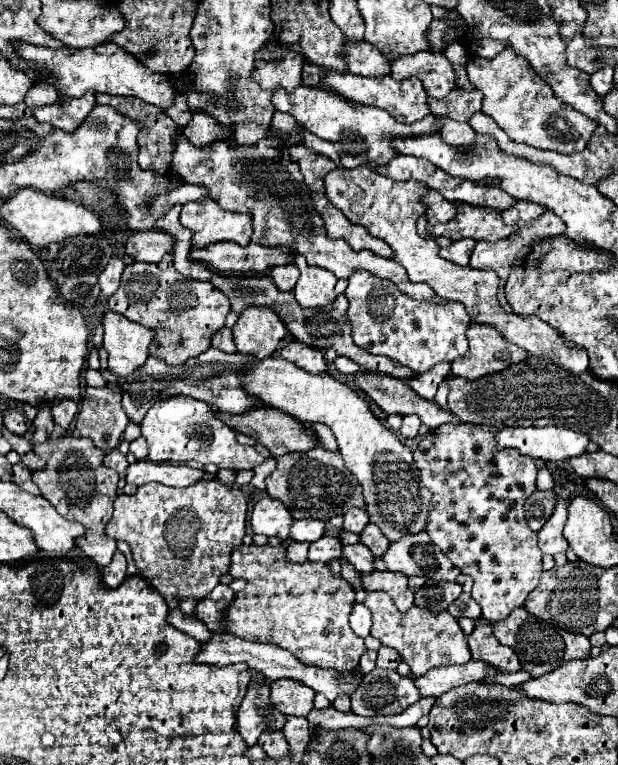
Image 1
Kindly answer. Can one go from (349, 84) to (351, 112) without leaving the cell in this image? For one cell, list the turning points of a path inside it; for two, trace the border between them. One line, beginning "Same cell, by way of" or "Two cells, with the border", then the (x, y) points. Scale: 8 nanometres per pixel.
Two cells, with the border (321, 87), (338, 93), (353, 103), (385, 109), (399, 123), (411, 124), (423, 120), (423, 117), (430, 114)

